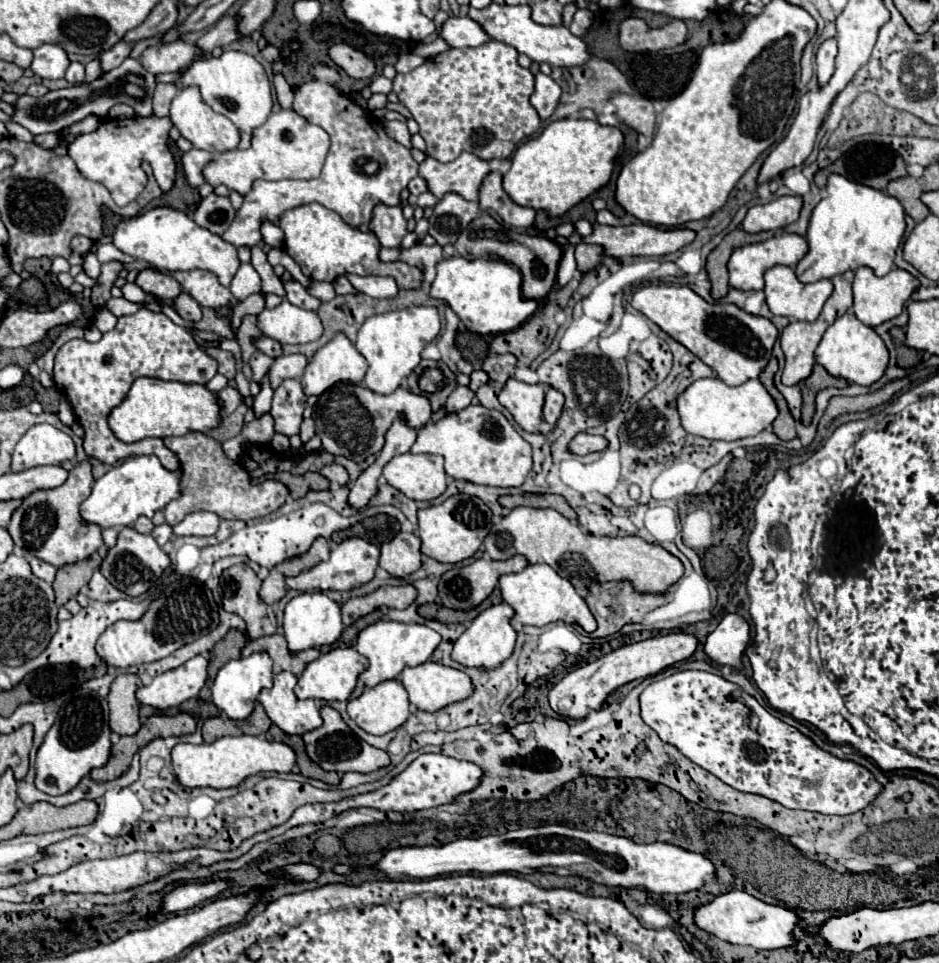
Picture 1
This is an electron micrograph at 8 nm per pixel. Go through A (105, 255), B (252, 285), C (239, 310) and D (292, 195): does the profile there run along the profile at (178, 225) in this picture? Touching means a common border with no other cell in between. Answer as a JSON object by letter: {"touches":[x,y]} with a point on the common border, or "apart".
{"A":{"touches":[122,251]},"B":{"touches":[234,275]},"C":"apart","D":{"touches":[229,242]}}

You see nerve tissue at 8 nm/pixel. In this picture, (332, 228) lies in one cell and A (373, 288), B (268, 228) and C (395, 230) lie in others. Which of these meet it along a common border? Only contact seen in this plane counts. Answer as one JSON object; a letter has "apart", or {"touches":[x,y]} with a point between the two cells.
{"A":{"touches":[375,275]},"B":{"touches":[283,234]},"C":{"touches":[376,237]}}

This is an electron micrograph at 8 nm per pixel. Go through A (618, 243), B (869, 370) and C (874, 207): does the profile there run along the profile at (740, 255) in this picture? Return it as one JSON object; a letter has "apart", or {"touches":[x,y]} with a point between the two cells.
{"A":"apart","B":"apart","C":{"touches":[804,253]}}

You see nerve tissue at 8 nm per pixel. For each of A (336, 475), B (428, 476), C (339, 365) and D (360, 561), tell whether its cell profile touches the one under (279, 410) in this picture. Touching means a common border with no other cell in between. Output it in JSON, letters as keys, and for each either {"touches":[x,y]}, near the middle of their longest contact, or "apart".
{"A":"apart","B":"apart","C":{"touches":[302,387]},"D":"apart"}

